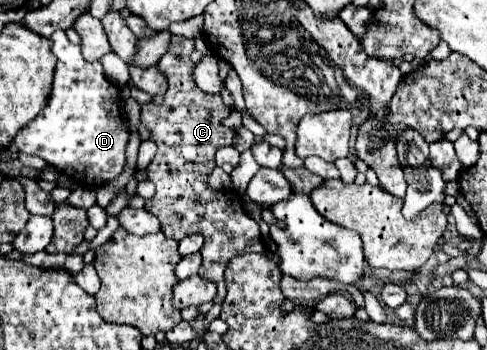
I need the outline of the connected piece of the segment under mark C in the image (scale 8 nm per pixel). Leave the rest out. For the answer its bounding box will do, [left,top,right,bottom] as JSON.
[141,35,267,303]

